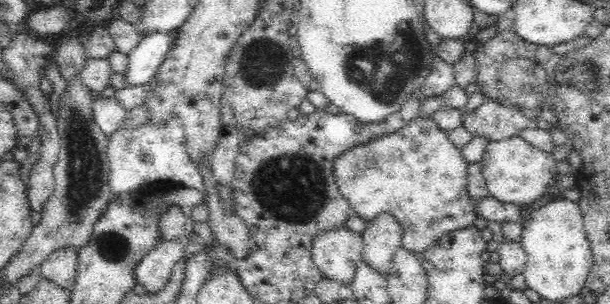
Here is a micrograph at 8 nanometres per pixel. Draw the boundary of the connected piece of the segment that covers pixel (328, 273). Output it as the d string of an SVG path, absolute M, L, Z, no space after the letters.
M339 225L334 229L320 231L315 236L311 257L314 265L321 271L323 278L338 282L338 284L351 286L358 268L358 263L363 261L362 235L352 231L345 225Z

